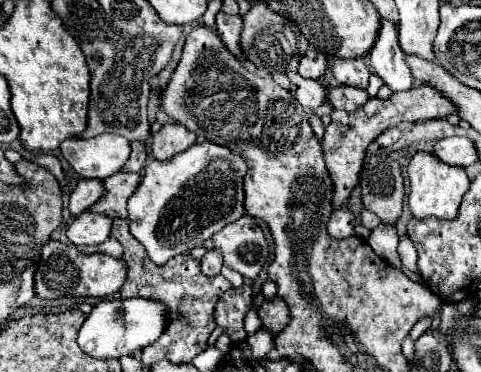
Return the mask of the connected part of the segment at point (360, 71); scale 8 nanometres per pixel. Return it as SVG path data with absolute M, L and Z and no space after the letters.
M328 57L328 69L336 77L336 81L342 85L352 85L352 87L360 87L360 89L368 87L370 71L362 59Z

